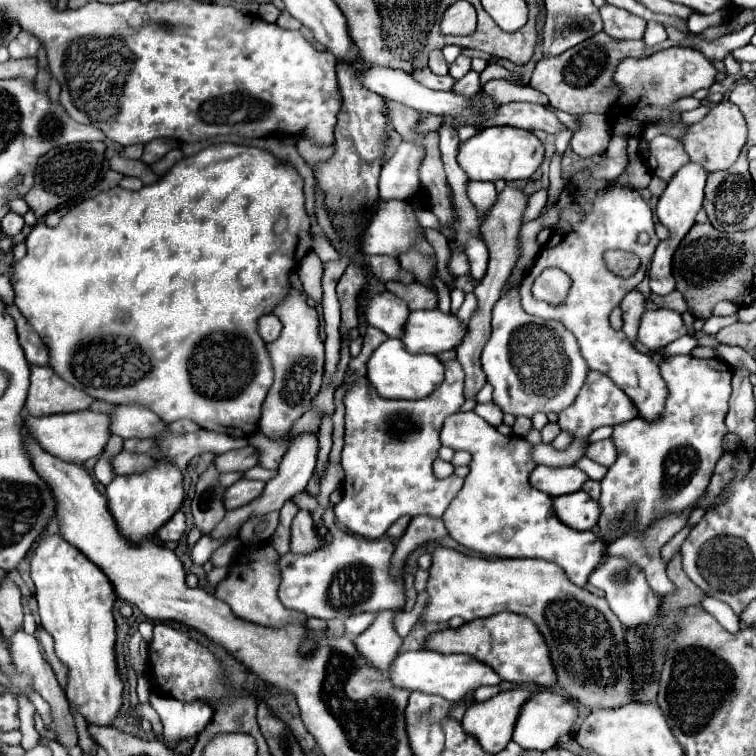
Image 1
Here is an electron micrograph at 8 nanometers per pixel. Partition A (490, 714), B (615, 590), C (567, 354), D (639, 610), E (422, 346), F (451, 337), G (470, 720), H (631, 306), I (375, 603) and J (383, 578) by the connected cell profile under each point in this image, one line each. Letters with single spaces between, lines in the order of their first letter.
A G
B D
C
E F
H
I J

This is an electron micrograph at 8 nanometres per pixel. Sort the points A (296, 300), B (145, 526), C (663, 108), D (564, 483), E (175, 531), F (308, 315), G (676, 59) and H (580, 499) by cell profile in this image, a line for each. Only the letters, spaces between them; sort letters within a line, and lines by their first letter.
A F
B
C G
D
E
H

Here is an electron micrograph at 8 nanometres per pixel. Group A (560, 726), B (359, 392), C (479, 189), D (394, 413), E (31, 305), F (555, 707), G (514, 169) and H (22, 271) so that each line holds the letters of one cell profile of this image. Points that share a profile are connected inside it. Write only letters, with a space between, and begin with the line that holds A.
A F
B D
C
E H
G

